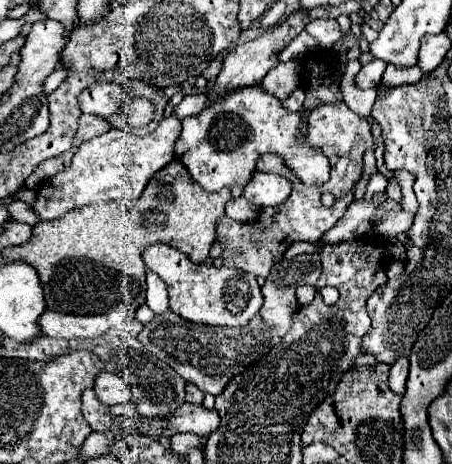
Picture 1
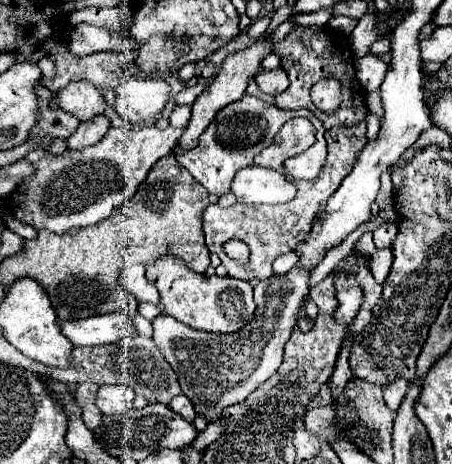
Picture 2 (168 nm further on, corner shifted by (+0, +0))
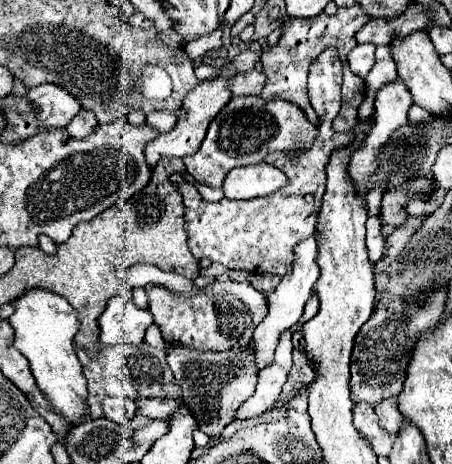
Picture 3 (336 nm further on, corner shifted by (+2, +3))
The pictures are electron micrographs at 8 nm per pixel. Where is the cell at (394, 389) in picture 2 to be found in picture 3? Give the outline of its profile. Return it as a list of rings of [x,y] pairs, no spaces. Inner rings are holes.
[[[385,400],[381,406],[375,408],[375,412],[377,412],[377,416],[379,416],[379,424],[381,424],[381,428],[383,428],[387,434],[397,436],[405,420],[403,420],[401,412],[397,410],[395,400]]]

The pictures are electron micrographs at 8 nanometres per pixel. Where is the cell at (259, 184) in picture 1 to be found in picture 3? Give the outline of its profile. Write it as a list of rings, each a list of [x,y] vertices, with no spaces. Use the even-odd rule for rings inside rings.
[[[253,164],[245,168],[233,168],[223,180],[223,194],[229,200],[251,200],[269,196],[287,184],[285,174],[267,164]]]

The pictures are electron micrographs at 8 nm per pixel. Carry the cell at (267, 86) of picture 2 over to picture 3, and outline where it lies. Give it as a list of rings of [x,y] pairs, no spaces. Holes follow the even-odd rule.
[[[251,70],[245,74],[237,74],[229,80],[229,92],[233,96],[259,96],[267,78],[259,70]]]

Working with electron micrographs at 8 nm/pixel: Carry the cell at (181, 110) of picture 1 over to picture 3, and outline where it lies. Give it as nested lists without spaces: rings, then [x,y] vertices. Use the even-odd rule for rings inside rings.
[[[161,110],[161,112],[151,112],[147,114],[147,124],[151,128],[157,128],[159,132],[169,132],[177,122],[177,116],[169,110]]]

